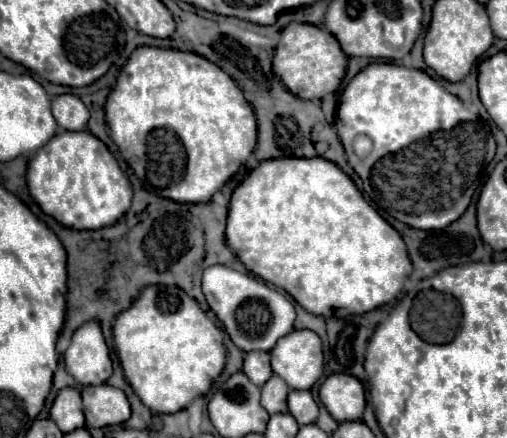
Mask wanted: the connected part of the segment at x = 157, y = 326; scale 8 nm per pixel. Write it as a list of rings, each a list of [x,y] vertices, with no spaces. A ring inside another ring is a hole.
[[[147,286],[131,304],[131,308],[117,316],[113,324],[113,340],[125,378],[151,412],[175,414],[185,410],[197,396],[205,396],[211,390],[211,384],[225,368],[227,350],[223,346],[223,332],[207,318],[195,298],[187,296],[181,288],[175,286]]]

